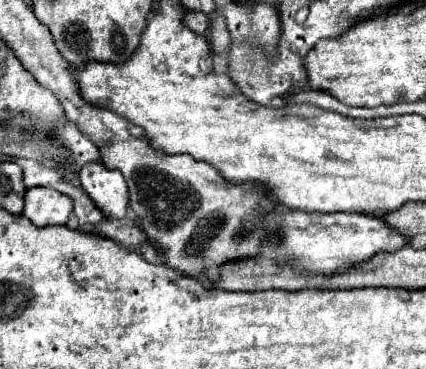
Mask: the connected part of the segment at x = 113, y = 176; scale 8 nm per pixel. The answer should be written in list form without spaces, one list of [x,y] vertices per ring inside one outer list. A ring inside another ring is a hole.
[[[102,162],[86,164],[80,172],[80,182],[90,200],[106,218],[124,218],[128,206],[128,188],[120,172],[106,170]]]

